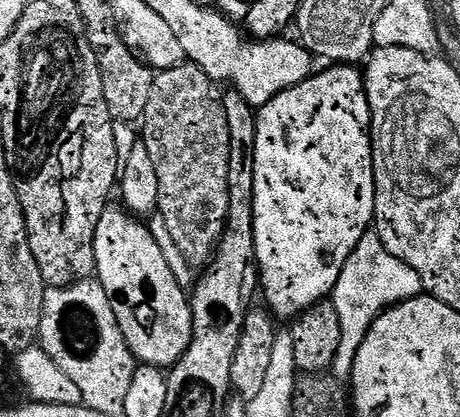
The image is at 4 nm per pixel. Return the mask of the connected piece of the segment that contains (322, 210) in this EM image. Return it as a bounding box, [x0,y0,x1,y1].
[254,63,376,319]

